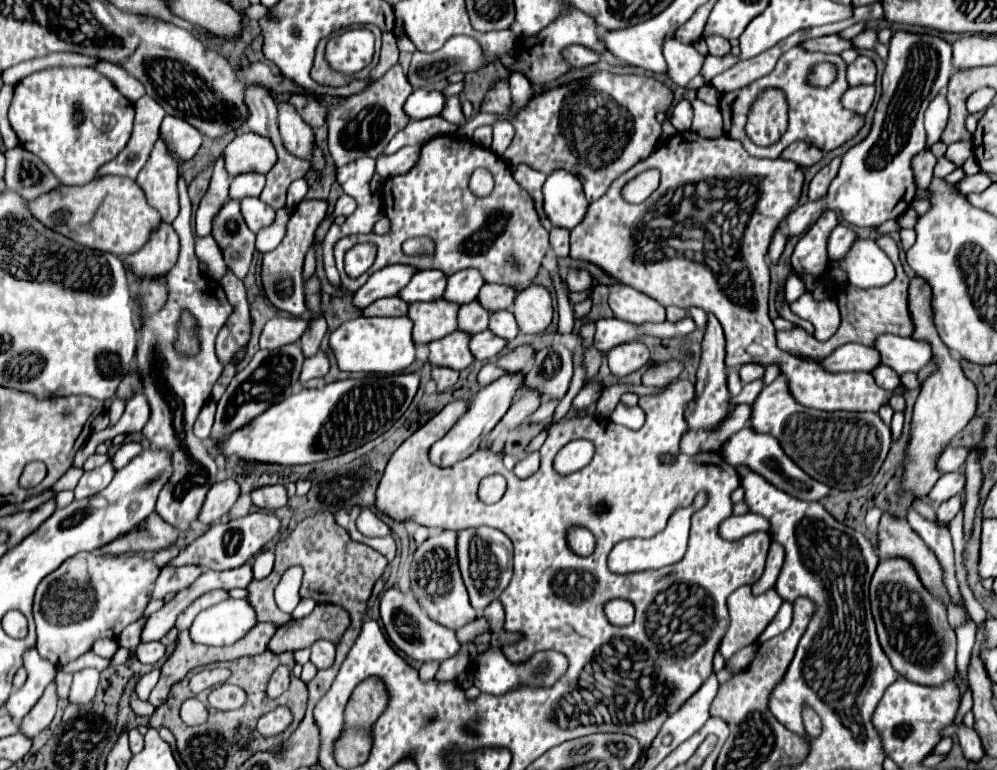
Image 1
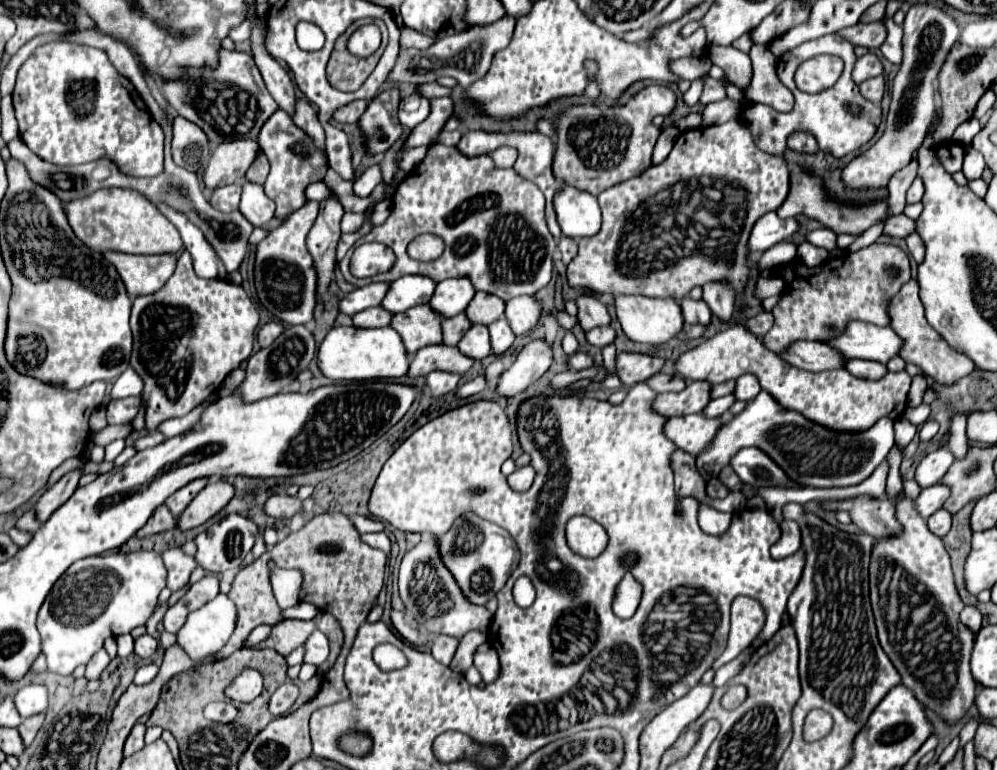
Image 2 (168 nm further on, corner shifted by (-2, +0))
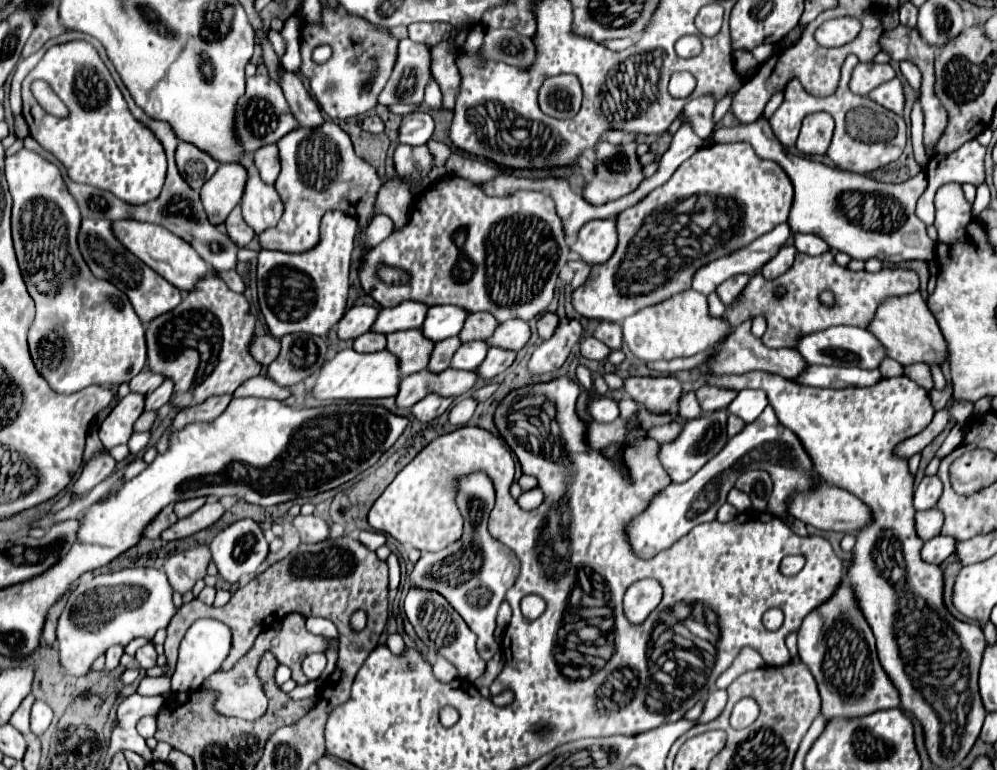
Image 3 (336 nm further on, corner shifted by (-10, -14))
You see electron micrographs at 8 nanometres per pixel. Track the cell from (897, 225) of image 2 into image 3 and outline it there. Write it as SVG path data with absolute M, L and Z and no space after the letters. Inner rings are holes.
M764 117L754 123L716 129L714 141L748 141L762 159L774 159L788 173L794 185L794 203L788 219L792 231L818 235L832 249L862 261L876 257L882 263L898 265L902 261L932 261L936 257L936 243L928 237L926 225L916 217L916 201L926 189L924 171L904 183L882 183L868 175L832 169L820 161L788 153Z

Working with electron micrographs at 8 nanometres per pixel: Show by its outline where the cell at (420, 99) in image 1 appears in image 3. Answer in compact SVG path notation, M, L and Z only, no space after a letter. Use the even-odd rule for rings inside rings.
M416 111L404 115L400 129L398 129L398 141L404 145L424 145L434 133L434 121L428 113Z

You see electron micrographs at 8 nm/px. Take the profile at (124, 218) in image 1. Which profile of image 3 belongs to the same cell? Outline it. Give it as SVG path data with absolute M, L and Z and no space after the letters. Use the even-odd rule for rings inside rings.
M114 221L116 237L148 267L152 267L158 275L162 275L168 283L178 287L180 291L192 291L198 279L204 279L210 267L202 261L202 257L180 237L174 233L154 225L154 223L140 223L140 221Z

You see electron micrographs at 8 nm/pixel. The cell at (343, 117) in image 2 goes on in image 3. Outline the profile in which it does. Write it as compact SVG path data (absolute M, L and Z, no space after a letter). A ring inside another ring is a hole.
M370 115L370 117L364 117L362 119L362 125L360 125L364 131L370 131L370 133L382 133L384 131L384 121L376 115Z

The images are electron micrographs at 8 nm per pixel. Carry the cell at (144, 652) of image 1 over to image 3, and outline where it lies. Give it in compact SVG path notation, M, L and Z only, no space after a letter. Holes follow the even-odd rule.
M146 643L144 647L140 647L138 651L136 651L136 661L138 661L138 665L142 667L142 669L150 669L150 667L154 667L156 665L156 649L154 649L154 645L152 643Z

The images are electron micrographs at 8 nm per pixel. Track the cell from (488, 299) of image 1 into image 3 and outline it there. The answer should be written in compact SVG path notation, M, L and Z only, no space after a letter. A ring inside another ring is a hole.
M470 313L458 337L460 341L476 341L476 339L486 341L496 327L498 327L498 321L490 313Z

